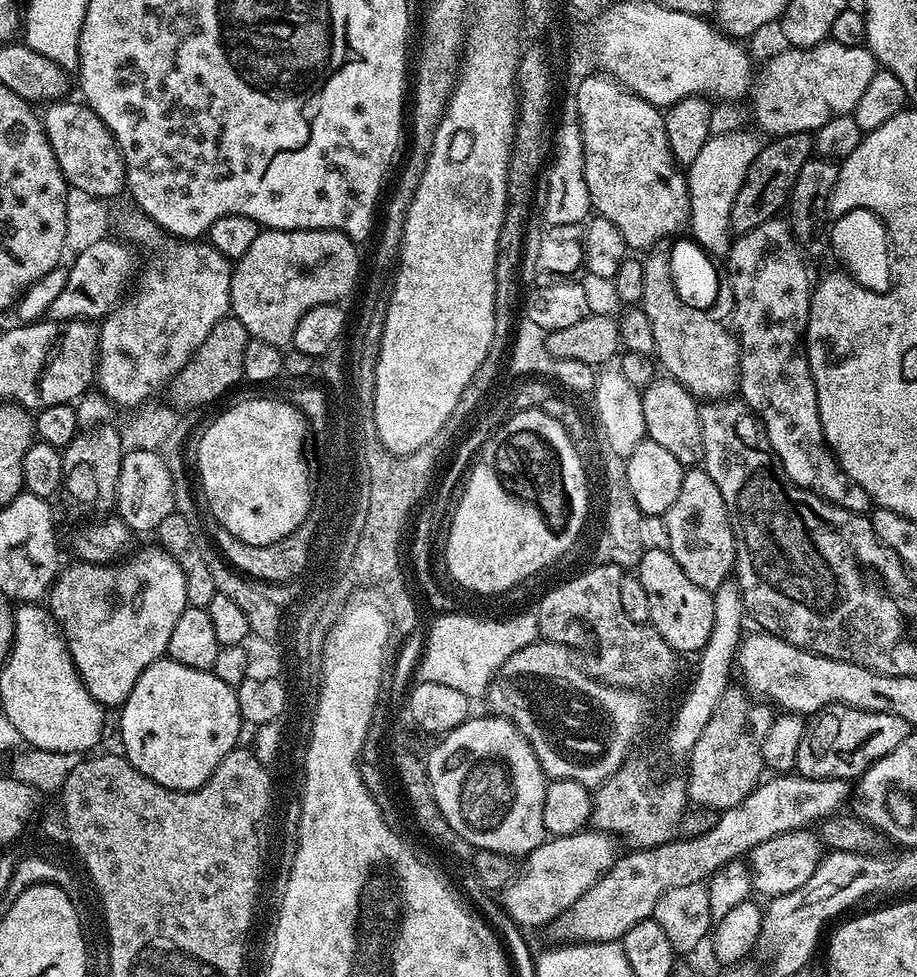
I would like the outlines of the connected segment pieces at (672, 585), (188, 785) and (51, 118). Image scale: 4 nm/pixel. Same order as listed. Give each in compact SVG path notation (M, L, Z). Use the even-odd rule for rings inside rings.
M650 548L640 557L638 575L646 590L646 598L650 598L650 623L658 630L658 634L678 654L684 652L699 653L710 638L711 627L714 623L713 593L707 592L702 586L694 586L690 578L686 578L686 570L678 566L678 562L668 553L667 548Z
M167 658L154 661L140 675L119 712L123 755L139 772L146 774L146 778L179 792L200 788L212 777L222 758L226 758L226 754L236 747L241 721L236 689L226 686L226 682L222 682L222 678L211 671L194 670Z
M65 98L49 103L43 109L45 112L42 112L44 133L54 150L54 158L58 158L58 166L65 180L69 185L86 190L87 194L97 198L123 193L126 188L126 170L114 134L87 103L71 104L70 101L71 99Z

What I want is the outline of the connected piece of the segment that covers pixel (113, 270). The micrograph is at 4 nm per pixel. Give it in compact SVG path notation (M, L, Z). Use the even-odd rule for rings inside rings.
M103 238L94 242L77 255L69 268L66 286L59 291L58 298L50 303L46 316L49 320L91 320L99 321L109 315L120 303L124 279L128 276L128 252L119 239Z

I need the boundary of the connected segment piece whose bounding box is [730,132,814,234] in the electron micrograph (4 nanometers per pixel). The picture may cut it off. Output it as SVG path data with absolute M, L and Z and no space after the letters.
M795 132L769 139L754 158L750 170L746 170L742 190L738 190L738 198L734 198L734 206L730 210L733 233L743 234L762 226L762 222L777 219L785 211L792 187L794 182L798 182L798 174L802 171L802 166L806 166L806 162L813 159L813 156L814 136L811 132Z

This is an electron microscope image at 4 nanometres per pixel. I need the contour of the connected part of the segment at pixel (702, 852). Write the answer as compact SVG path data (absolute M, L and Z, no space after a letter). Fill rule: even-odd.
M776 774L771 778L773 780L765 779L757 784L756 789L747 798L738 802L738 806L723 809L719 813L720 821L709 832L704 832L701 836L692 836L689 840L677 838L662 846L637 848L629 851L627 853L629 856L624 856L621 860L619 857L612 867L598 878L598 882L594 882L594 886L590 886L590 890L586 890L586 894L582 894L582 898L574 902L574 906L570 906L557 920L547 925L546 932L556 939L553 941L563 942L565 945L610 944L623 941L630 926L649 919L655 913L658 898L662 898L666 890L674 886L704 884L722 866L747 857L762 842L770 842L770 838L778 834L807 829L821 820L837 815L852 796L852 786L847 780L810 779L799 774Z

